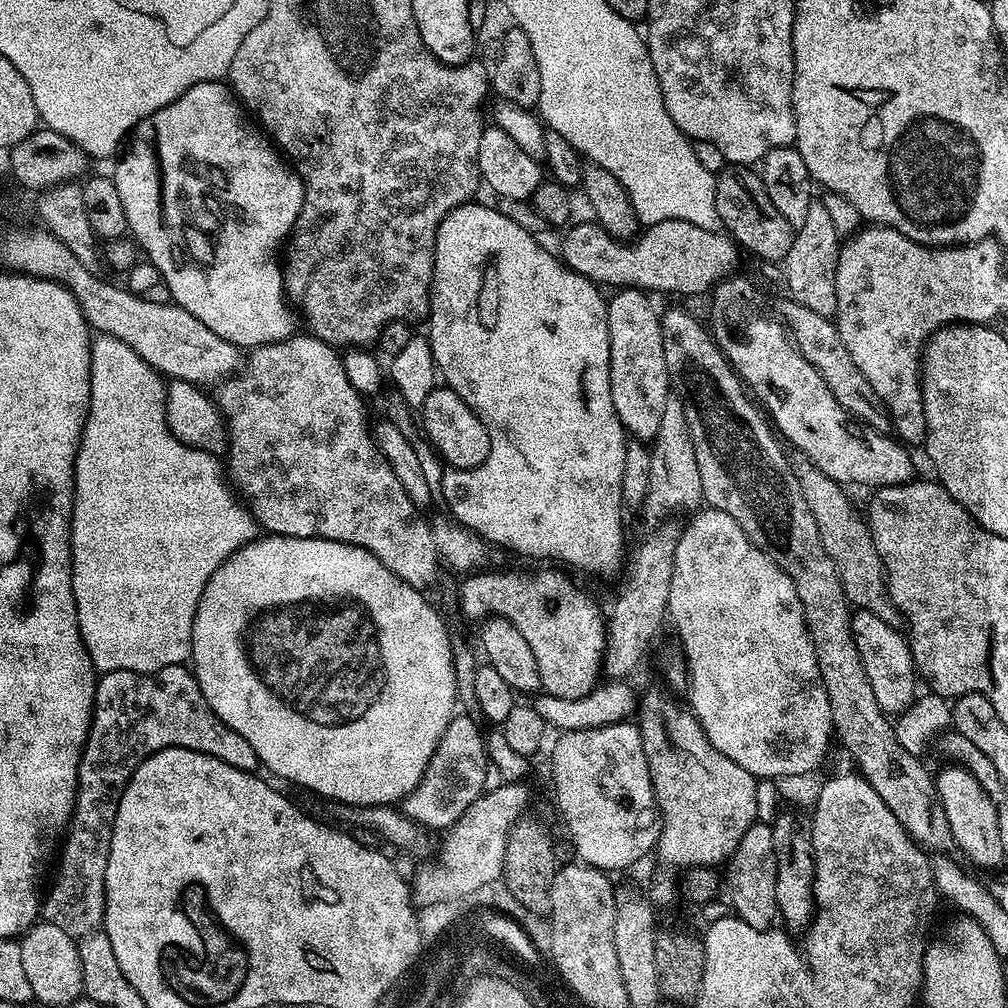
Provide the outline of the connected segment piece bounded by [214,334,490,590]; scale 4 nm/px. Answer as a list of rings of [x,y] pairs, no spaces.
[[[293,334],[289,340],[264,344],[260,348],[253,348],[247,353],[242,367],[231,378],[226,379],[215,389],[214,399],[220,413],[224,415],[224,420],[228,424],[228,451],[226,453],[226,468],[232,471],[230,475],[231,483],[239,492],[239,495],[246,501],[246,507],[252,511],[252,516],[257,523],[270,534],[278,536],[297,536],[298,538],[326,538],[334,542],[346,542],[354,546],[362,546],[382,562],[388,570],[394,573],[402,582],[406,582],[411,588],[428,590],[428,587],[436,580],[436,575],[440,572],[440,560],[448,559],[448,564],[452,568],[457,568],[460,574],[468,574],[479,569],[480,564],[488,556],[489,545],[476,532],[471,532],[463,524],[456,523],[451,518],[436,520],[431,524],[428,520],[423,520],[416,505],[410,502],[406,490],[402,490],[402,482],[394,474],[391,465],[386,457],[377,448],[373,433],[368,424],[368,412],[364,409],[365,397],[361,396],[354,386],[350,386],[350,378],[346,378],[346,370],[341,353],[325,340],[320,340],[311,334]]]

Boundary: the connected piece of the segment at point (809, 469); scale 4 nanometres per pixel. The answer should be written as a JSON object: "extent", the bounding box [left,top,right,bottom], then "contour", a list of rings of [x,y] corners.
{"extent":[796,459,902,629],"contour":[[[801,459],[796,466],[798,486],[802,486],[802,498],[806,498],[806,506],[810,506],[810,514],[814,514],[814,522],[818,522],[818,534],[822,538],[822,546],[826,554],[834,562],[838,570],[838,578],[842,582],[842,590],[846,594],[849,605],[882,618],[891,628],[899,629],[902,624],[900,612],[888,593],[888,580],[884,577],[884,563],[868,532],[865,517],[852,505],[845,489],[836,480],[831,480],[822,470],[818,470],[806,459]]]}

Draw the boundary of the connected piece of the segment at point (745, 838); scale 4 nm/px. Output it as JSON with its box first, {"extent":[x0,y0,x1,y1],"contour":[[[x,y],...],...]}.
{"extent":[722,822,778,928],"contour":[[[757,822],[748,827],[746,832],[742,834],[738,848],[726,861],[726,867],[722,872],[722,892],[731,911],[742,922],[755,928],[771,928],[778,916],[776,895],[774,894],[775,881],[776,859],[774,858],[772,826],[768,822],[765,824]]]}

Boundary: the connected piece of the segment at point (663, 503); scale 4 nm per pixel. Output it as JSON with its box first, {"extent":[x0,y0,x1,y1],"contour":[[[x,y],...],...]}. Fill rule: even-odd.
{"extent":[642,394,702,524],"contour":[[[670,394],[666,398],[666,410],[662,410],[662,426],[658,426],[658,434],[651,441],[650,447],[650,486],[642,505],[645,518],[656,524],[675,512],[691,513],[699,509],[702,504],[702,482],[698,474],[698,458],[694,458],[694,438],[690,438],[686,410],[679,395]]]}

